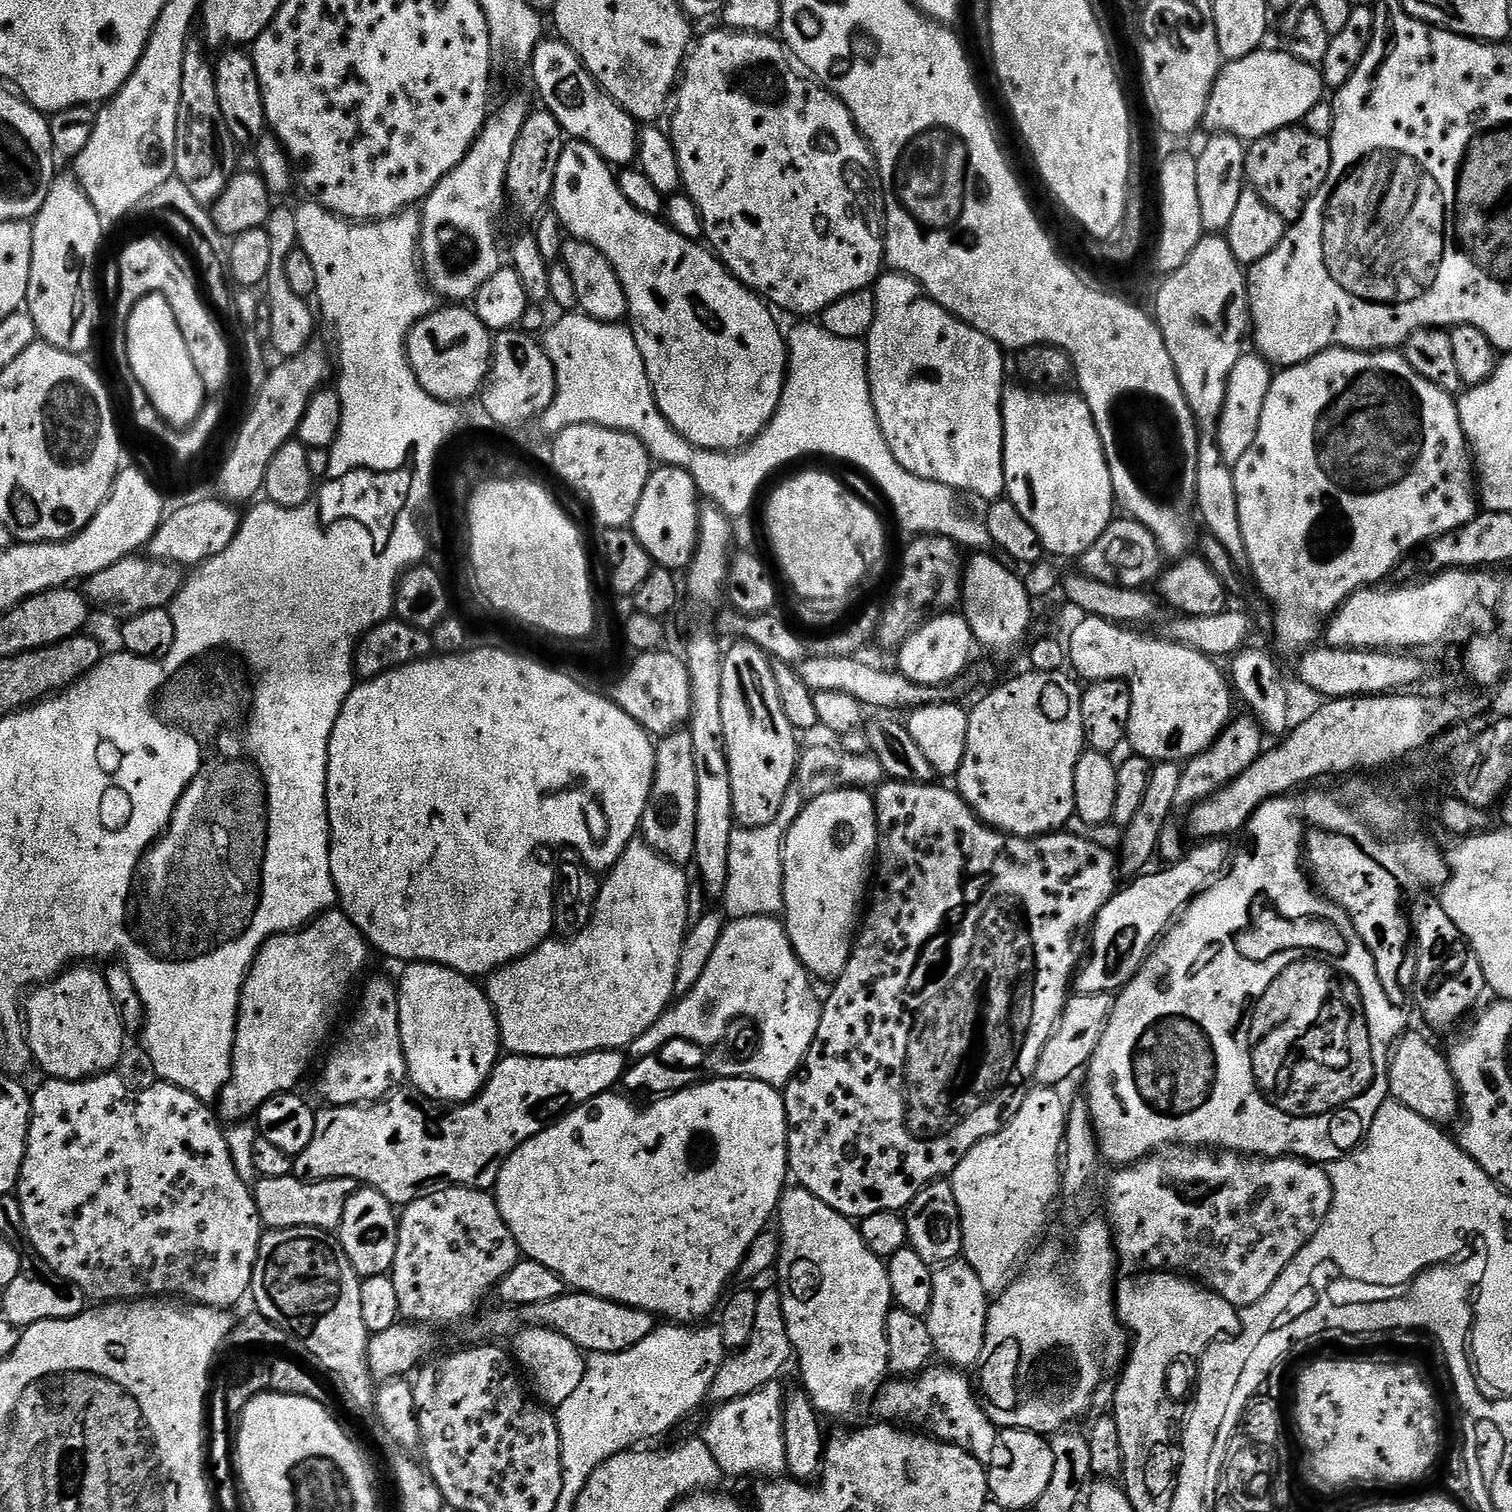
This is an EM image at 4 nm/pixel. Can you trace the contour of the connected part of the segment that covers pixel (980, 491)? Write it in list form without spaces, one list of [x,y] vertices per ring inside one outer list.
[[[885,271],[875,281],[876,313],[874,314],[874,326],[870,326],[866,337],[868,345],[868,381],[870,382],[870,398],[874,402],[874,410],[878,418],[878,426],[886,438],[886,446],[890,446],[890,454],[910,474],[914,474],[923,480],[939,482],[948,488],[955,488],[957,493],[969,492],[977,496],[983,502],[999,500],[1005,495],[1006,474],[1004,473],[1004,356],[999,344],[995,344],[989,336],[974,330],[968,324],[964,324],[958,317],[945,310],[935,300],[922,294],[918,281],[909,276],[903,276],[901,272]]]

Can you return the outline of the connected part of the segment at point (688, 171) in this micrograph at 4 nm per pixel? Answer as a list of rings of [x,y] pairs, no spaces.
[[[719,31],[708,32],[701,40],[699,37],[695,41],[694,47],[684,61],[682,75],[674,92],[676,113],[672,116],[670,135],[674,150],[678,154],[682,192],[692,199],[694,206],[698,206],[698,214],[702,218],[704,227],[704,240],[710,245],[711,251],[720,257],[724,267],[741,284],[752,289],[757,296],[777,309],[780,307],[788,312],[797,312],[800,315],[797,317],[800,318],[812,318],[823,312],[826,306],[838,302],[838,298],[869,287],[885,267],[886,228],[882,223],[882,217],[885,215],[884,194],[880,187],[876,156],[868,141],[858,130],[848,107],[823,84],[807,75],[799,76],[792,69],[793,61],[779,39],[771,35],[757,36],[754,32]]]

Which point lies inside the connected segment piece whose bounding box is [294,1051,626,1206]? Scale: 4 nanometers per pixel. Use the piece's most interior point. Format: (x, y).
(403, 1145)

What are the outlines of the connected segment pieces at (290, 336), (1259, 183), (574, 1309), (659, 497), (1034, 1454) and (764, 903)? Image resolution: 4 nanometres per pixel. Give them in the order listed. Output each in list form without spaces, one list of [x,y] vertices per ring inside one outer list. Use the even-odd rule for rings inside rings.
[[[273,207],[266,227],[270,234],[270,270],[266,281],[266,289],[268,288],[266,303],[270,306],[271,311],[270,343],[276,347],[277,357],[287,358],[297,356],[301,350],[313,343],[312,331],[316,328],[317,317],[314,315],[313,305],[305,297],[294,294],[290,282],[286,282],[284,263],[289,254],[298,246],[298,229],[294,226],[293,209]],[[312,312],[314,317],[312,317]]]
[[[1303,126],[1283,128],[1247,145],[1244,179],[1285,222],[1295,222],[1306,210],[1310,198],[1330,174],[1332,146],[1325,137],[1310,134]]]
[[[575,1290],[565,1291],[564,1295],[554,1298],[550,1302],[538,1302],[534,1306],[518,1309],[511,1306],[500,1306],[497,1309],[497,1312],[492,1312],[489,1316],[481,1315],[471,1325],[471,1327],[473,1326],[472,1336],[476,1339],[473,1341],[500,1342],[503,1336],[511,1337],[521,1325],[535,1326],[549,1328],[570,1338],[570,1342],[574,1342],[574,1346],[578,1346],[585,1354],[593,1352],[614,1354],[622,1350],[630,1350],[630,1346],[638,1346],[638,1342],[642,1342],[642,1338],[649,1336],[658,1324],[657,1317],[653,1316],[651,1312],[631,1308],[618,1302],[610,1302],[606,1298],[598,1298],[594,1294]]]
[[[657,467],[642,490],[642,502],[632,519],[630,530],[642,542],[646,554],[650,554],[653,565],[669,570],[687,569],[696,552],[700,537],[700,509],[702,497],[696,488],[694,478],[686,470]]]
[[[1021,1428],[1001,1429],[997,1435],[994,1454],[988,1462],[988,1490],[993,1501],[1006,1510],[1035,1507],[1038,1498],[1050,1484],[1054,1470],[1051,1441],[1041,1433]]]
[[[793,786],[782,802],[774,822],[757,828],[733,827],[730,834],[730,874],[722,897],[722,911],[729,921],[755,916],[779,917],[784,911],[784,840],[800,816],[806,799]]]

